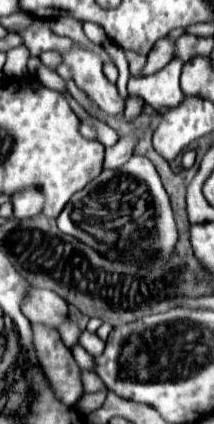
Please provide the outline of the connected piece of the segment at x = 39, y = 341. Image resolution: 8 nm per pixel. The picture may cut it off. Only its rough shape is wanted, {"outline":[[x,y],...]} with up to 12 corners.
{"outline":[[31,324],[39,366],[55,396],[83,396],[81,368],[59,332]]}

